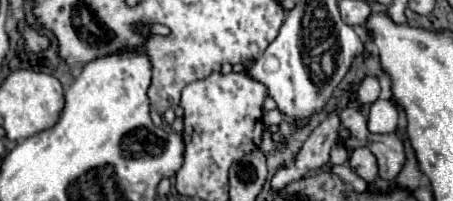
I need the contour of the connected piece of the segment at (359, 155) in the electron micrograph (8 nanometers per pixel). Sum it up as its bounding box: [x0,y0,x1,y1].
[350,148,378,182]

